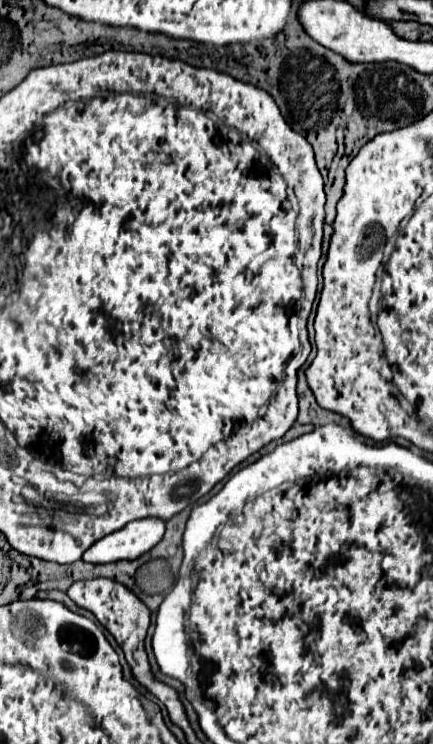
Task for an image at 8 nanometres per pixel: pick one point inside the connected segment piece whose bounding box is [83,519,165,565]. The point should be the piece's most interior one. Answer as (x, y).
(137, 537)

